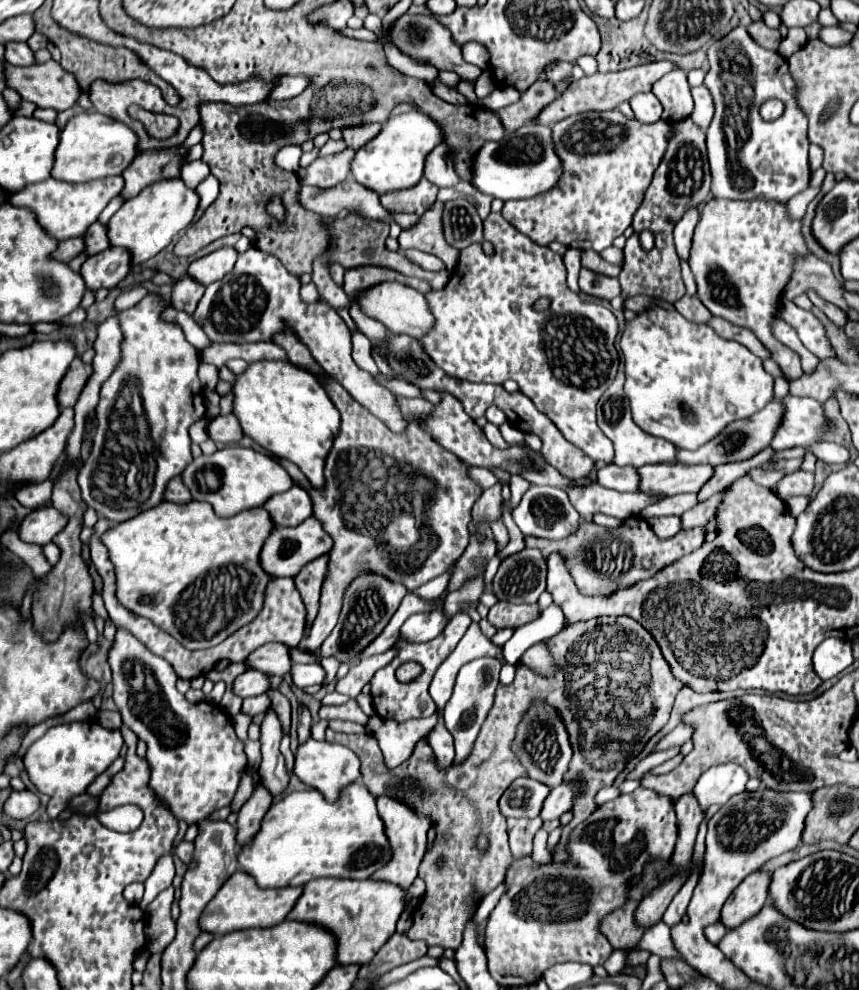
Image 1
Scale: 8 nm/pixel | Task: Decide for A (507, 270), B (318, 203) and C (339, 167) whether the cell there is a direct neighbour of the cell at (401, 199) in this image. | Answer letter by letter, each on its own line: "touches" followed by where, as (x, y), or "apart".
A: apart
B: touches (394, 213)
C: apart

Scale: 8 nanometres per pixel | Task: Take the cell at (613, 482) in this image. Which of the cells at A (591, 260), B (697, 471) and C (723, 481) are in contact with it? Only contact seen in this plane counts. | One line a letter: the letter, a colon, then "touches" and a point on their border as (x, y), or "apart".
A: apart
B: touches (640, 479)
C: apart

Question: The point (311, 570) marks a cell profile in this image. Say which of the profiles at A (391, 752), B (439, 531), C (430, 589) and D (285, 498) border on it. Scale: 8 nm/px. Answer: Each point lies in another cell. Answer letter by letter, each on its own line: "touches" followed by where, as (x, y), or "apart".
A: apart
B: touches (319, 596)
C: apart
D: apart

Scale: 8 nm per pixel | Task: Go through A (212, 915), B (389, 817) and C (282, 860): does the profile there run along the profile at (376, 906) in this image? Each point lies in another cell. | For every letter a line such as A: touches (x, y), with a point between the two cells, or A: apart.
A: touches (296, 902)
B: touches (390, 882)
C: touches (337, 877)

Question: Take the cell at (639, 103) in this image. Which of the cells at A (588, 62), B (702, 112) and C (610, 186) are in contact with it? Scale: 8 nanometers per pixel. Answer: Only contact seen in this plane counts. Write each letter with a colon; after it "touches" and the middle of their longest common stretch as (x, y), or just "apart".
A: apart
B: apart
C: touches (645, 122)

